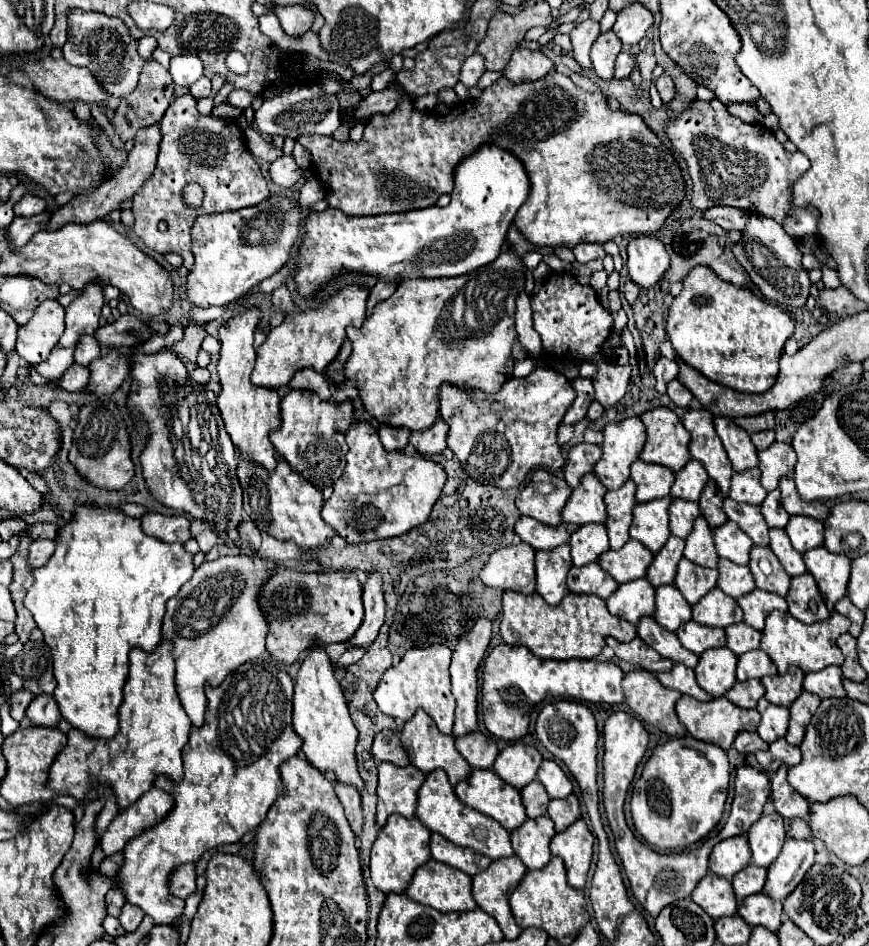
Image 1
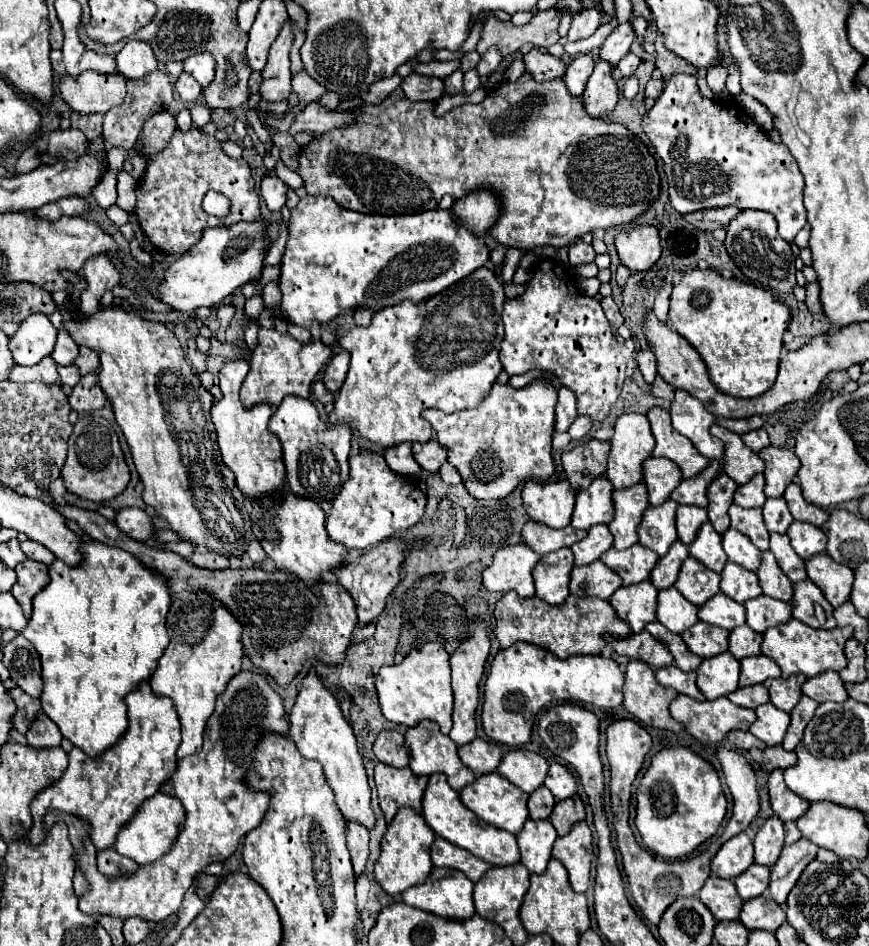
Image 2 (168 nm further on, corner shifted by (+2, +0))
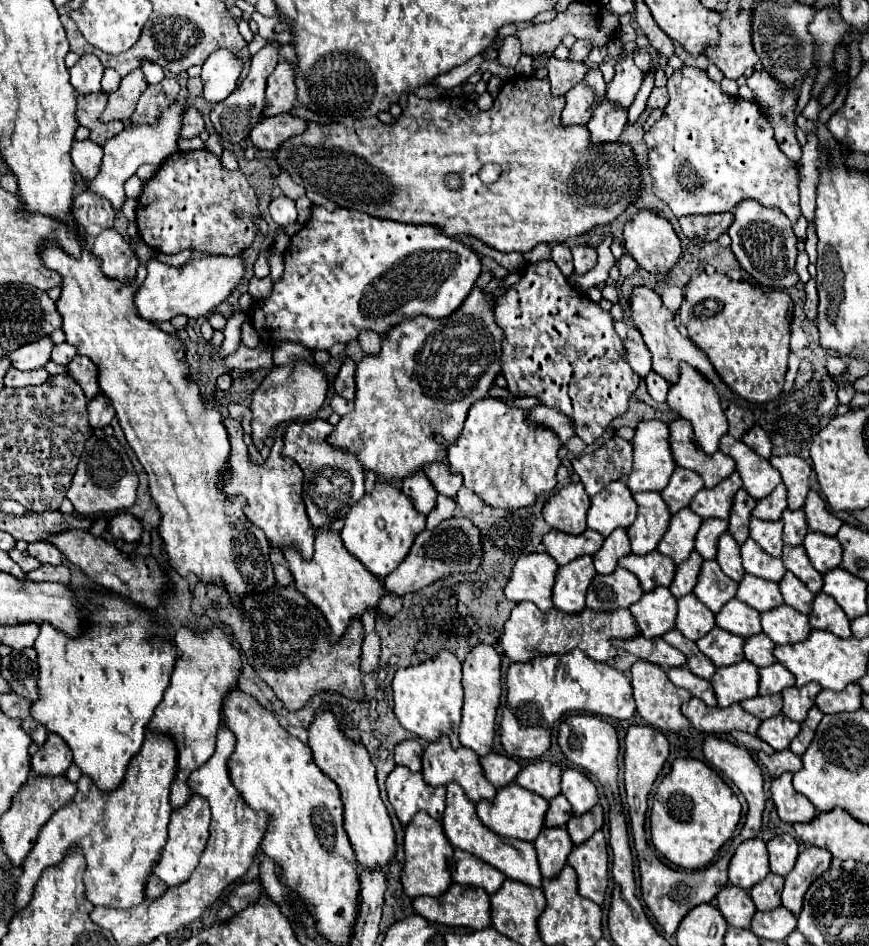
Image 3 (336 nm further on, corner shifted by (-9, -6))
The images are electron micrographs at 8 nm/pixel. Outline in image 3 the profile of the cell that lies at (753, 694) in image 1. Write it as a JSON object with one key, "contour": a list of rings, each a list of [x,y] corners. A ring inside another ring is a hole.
{"contour":[[[771,694],[771,696],[755,696],[755,698],[749,698],[749,700],[743,700],[741,702],[741,708],[753,716],[757,716],[759,720],[765,720],[765,718],[771,718],[775,714],[781,712],[781,706],[783,706],[783,700],[781,700],[781,694]]]}

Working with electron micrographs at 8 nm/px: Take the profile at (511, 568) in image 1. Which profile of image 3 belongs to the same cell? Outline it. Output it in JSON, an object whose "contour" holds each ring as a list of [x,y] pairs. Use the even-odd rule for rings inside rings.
{"contour":[[[531,552],[517,558],[509,582],[505,586],[505,596],[511,602],[533,602],[539,610],[553,608],[551,588],[555,582],[555,572],[559,564],[547,552]]]}

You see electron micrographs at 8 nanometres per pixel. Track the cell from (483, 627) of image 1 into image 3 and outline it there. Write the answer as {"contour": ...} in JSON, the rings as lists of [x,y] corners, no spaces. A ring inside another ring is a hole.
{"contour":[[[477,644],[471,648],[463,662],[463,690],[465,690],[465,704],[463,704],[463,720],[459,726],[461,746],[485,756],[491,752],[493,736],[495,736],[495,714],[501,696],[501,658],[491,644]]]}

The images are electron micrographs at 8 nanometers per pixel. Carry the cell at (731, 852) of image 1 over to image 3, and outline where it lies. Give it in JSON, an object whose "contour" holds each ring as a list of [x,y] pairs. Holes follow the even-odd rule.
{"contour":[[[757,836],[745,840],[733,854],[729,864],[729,882],[739,888],[753,888],[769,874],[769,860],[765,842]]]}

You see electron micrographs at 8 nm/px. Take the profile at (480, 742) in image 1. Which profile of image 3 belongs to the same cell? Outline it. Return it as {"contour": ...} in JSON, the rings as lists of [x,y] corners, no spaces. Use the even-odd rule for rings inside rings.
{"contour":[[[495,752],[481,756],[479,762],[483,766],[487,780],[491,784],[495,784],[495,788],[503,788],[503,786],[511,784],[515,780],[517,772],[521,770],[517,760],[513,760],[511,756],[505,756],[505,754],[495,754]]]}

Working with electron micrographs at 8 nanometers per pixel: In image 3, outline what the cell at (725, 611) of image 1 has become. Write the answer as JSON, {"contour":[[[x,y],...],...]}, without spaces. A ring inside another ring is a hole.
{"contour":[[[733,598],[729,600],[721,612],[715,616],[717,620],[717,626],[731,632],[731,634],[737,634],[737,636],[743,636],[743,638],[749,638],[751,634],[759,634],[761,632],[761,618],[759,618],[759,612],[747,604],[743,604],[741,600]]]}

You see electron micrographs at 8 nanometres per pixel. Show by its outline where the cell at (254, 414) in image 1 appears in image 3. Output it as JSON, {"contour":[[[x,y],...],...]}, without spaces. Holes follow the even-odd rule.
{"contour":[[[225,426],[227,436],[231,442],[231,456],[229,456],[229,478],[223,482],[223,492],[227,496],[243,496],[247,500],[245,514],[251,522],[255,522],[265,536],[269,538],[273,548],[281,546],[295,546],[299,552],[309,560],[313,556],[313,528],[305,514],[305,504],[301,498],[301,486],[303,486],[303,472],[299,464],[295,464],[291,458],[283,456],[283,426],[277,426],[273,430],[273,446],[265,462],[257,464],[251,462],[247,444],[243,442],[243,426]]]}

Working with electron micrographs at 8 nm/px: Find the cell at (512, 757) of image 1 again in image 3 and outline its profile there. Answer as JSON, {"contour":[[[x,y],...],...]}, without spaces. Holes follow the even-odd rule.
{"contour":[[[533,760],[521,768],[515,782],[519,786],[543,796],[545,800],[551,800],[561,792],[561,788],[559,788],[561,768],[553,766],[551,762],[545,762],[545,760]]]}

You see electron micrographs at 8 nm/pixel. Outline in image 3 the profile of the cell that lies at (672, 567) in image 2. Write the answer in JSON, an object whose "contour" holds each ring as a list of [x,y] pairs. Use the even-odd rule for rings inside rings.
{"contour":[[[693,550],[691,556],[677,566],[675,578],[673,578],[671,586],[669,586],[669,590],[671,590],[671,594],[675,598],[681,598],[681,596],[685,596],[685,594],[689,594],[693,590],[693,586],[697,584],[697,574],[699,574],[701,564],[703,564],[703,558]]]}

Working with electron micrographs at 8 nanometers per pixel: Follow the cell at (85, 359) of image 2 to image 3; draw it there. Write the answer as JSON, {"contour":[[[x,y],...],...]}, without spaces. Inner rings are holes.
{"contour":[[[75,356],[75,360],[71,360],[71,364],[67,366],[69,376],[83,388],[87,398],[93,398],[99,394],[99,370],[95,368],[95,364],[87,358],[87,356]]]}

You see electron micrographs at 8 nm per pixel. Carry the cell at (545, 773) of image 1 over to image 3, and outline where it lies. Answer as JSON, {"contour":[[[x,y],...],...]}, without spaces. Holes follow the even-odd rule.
{"contour":[[[565,770],[561,776],[561,794],[569,800],[575,814],[585,814],[597,804],[595,784],[579,770]]]}

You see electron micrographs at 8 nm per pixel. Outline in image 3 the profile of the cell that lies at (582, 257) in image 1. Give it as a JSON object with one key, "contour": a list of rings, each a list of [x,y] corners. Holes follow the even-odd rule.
{"contour":[[[573,246],[573,260],[575,260],[575,272],[585,274],[597,264],[597,252],[591,246]]]}

